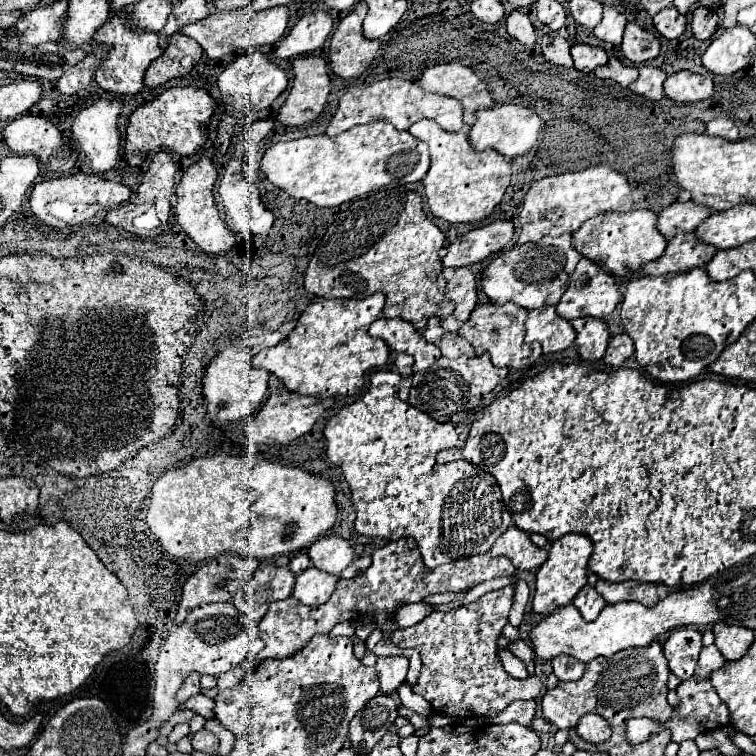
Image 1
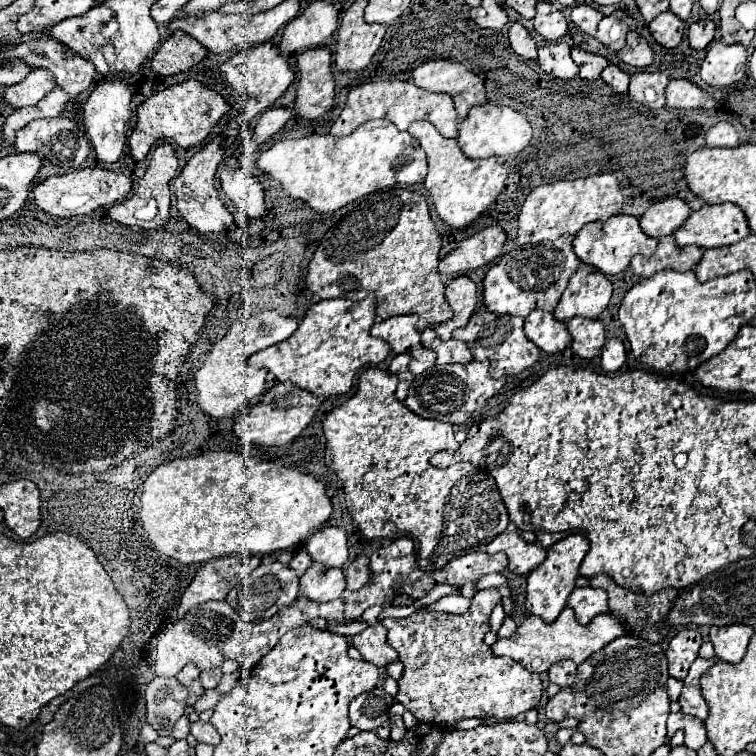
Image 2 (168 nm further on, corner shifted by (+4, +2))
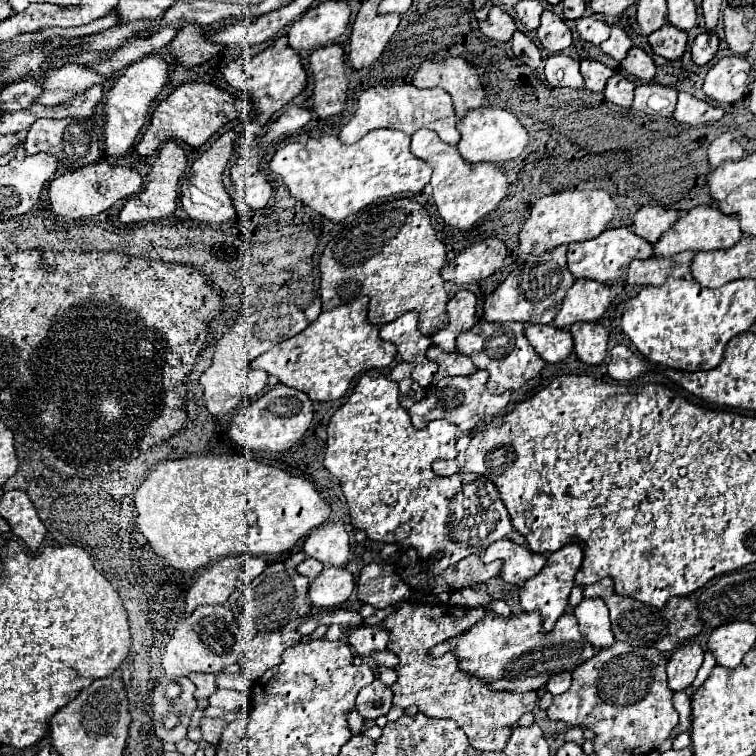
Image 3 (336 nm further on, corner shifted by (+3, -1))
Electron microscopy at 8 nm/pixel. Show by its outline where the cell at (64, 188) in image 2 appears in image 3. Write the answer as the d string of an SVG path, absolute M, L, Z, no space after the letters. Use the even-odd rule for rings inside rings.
M95 162L91 166L83 166L79 170L67 172L63 176L57 176L49 184L49 200L51 208L55 214L69 212L69 218L81 218L81 216L97 216L111 208L115 202L121 198L133 196L135 192L141 190L143 178L139 176L137 170L127 168L127 166L111 166L107 162Z

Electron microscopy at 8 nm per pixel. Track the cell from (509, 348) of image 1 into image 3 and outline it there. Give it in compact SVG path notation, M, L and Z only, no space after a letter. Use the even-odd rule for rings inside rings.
M485 320L475 324L471 330L461 332L457 338L457 352L469 356L479 370L489 372L487 388L491 394L503 394L505 390L519 390L527 380L535 378L545 366L529 340L523 336L523 324L507 322L507 324L487 324Z

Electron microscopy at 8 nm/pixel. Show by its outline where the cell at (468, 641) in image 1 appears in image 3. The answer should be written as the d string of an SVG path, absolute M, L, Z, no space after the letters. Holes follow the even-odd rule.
M399 602L395 606L395 612L383 620L383 626L389 628L387 650L391 650L399 658L395 670L401 672L397 674L397 680L391 686L395 694L393 704L401 708L415 704L427 716L455 720L459 728L467 734L469 744L475 750L499 752L507 746L507 740L511 738L517 720L537 706L537 692L527 694L495 692L487 688L481 680L475 680L473 676L463 676L463 672L459 672L457 668L455 656L445 654L443 658L433 658L427 654L435 644L465 632L483 616L485 616L483 608Z

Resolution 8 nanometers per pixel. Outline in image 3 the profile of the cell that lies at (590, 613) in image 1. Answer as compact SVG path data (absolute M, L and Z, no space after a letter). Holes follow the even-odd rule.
M583 600L573 614L579 620L579 630L591 642L591 646L609 648L615 642L603 600Z

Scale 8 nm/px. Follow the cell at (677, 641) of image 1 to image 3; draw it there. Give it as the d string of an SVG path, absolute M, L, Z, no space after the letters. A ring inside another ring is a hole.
M693 640L685 644L683 648L675 650L667 664L667 676L669 676L669 688L673 692L681 692L691 686L695 680L699 668L703 664L703 648Z

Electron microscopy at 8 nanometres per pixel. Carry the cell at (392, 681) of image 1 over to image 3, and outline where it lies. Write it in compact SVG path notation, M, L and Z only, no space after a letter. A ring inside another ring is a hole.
M359 626L347 630L349 646L353 646L353 650L363 658L369 658L375 650L385 650L387 640L389 640L389 632L381 626Z

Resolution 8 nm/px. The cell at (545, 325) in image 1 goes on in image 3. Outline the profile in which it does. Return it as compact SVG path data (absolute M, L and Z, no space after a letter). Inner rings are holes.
M525 324L525 336L533 350L549 364L565 360L573 350L571 332L553 328L553 324Z

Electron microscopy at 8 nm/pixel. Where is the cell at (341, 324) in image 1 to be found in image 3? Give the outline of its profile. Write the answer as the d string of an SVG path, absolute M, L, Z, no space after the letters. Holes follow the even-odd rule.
M361 296L351 304L321 312L319 318L313 320L301 334L275 344L271 350L257 356L251 362L251 368L277 376L281 384L303 390L311 400L317 402L343 398L355 376L373 368L389 366L397 354L395 344L381 340L379 326L373 326L367 320L367 304L367 296Z

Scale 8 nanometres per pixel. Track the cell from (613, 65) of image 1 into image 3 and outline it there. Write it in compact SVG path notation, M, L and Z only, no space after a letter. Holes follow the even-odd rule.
M613 74L609 80L607 80L607 86L603 90L605 98L621 108L629 108L631 102L633 102L633 90L635 90L635 84L625 80L621 74Z

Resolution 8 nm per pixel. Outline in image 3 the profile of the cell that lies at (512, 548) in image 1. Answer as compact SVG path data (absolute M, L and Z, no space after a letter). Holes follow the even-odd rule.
M507 538L491 544L485 550L483 562L489 564L493 560L503 562L499 576L507 584L515 584L515 586L521 586L525 580L533 578L545 566L545 556L543 554L535 554L527 546L519 546L511 540L507 540Z

